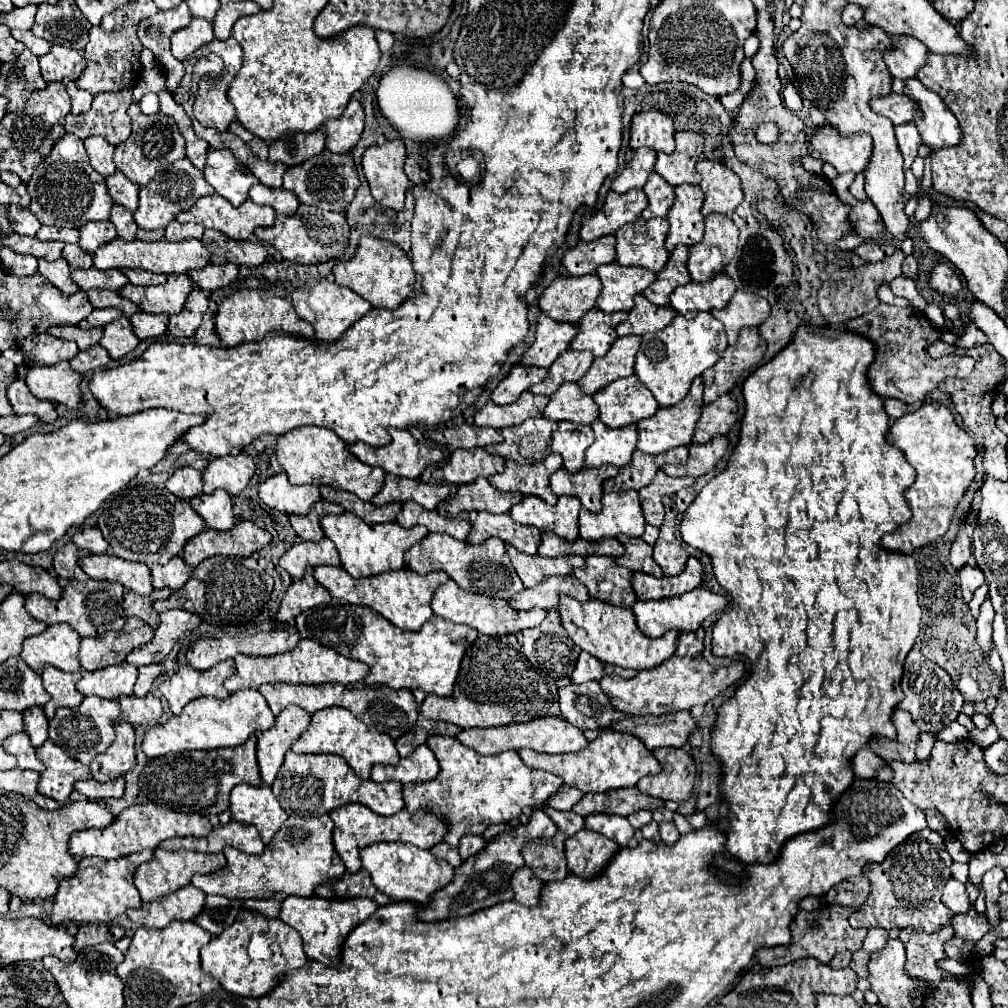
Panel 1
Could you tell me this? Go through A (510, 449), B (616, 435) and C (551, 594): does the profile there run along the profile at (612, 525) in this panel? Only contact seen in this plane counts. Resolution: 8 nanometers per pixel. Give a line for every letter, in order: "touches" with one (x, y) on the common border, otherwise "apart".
A: apart
B: apart
C: apart

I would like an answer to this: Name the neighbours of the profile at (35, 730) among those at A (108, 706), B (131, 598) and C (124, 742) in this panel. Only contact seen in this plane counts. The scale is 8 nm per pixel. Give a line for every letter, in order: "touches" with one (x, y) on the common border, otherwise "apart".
A: touches (47, 729)
B: apart
C: apart

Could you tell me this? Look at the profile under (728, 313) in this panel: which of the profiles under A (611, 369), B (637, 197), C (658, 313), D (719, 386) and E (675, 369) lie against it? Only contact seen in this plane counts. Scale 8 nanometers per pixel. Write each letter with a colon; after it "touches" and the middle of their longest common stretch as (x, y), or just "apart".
A: apart
B: apart
C: apart
D: touches (738, 333)
E: touches (722, 326)

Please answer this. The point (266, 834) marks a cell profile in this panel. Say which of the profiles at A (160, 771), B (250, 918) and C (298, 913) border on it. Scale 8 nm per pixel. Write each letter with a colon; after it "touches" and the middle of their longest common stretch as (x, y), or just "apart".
A: touches (239, 784)
B: apart
C: apart

